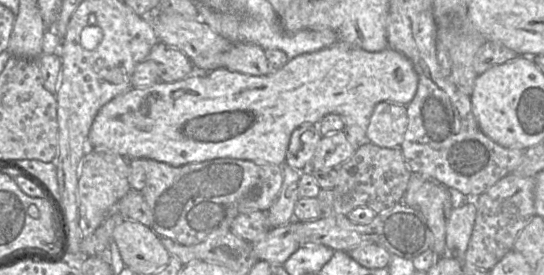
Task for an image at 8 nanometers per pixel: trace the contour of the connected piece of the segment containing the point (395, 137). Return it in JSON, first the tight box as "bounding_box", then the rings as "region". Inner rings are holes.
{"bounding_box":[366,101,407,148],"region":[[[380,101],[372,111],[366,130],[366,142],[385,148],[400,148],[407,124],[406,105]]]}

